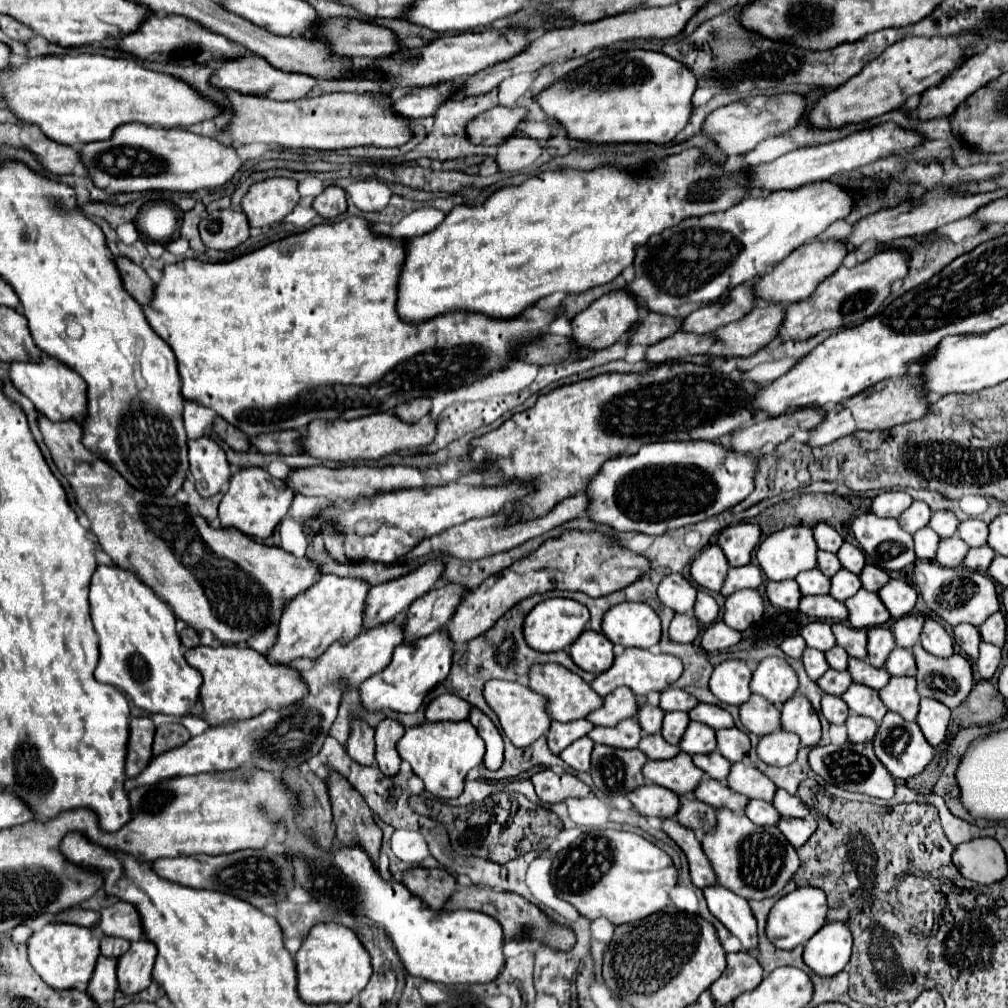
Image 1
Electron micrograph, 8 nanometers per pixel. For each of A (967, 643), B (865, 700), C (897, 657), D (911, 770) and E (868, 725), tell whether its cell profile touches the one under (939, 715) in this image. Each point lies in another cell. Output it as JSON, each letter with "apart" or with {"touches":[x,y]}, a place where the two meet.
{"A":"apart","B":"apart","C":"apart","D":{"touches":[923,735]},"E":"apart"}

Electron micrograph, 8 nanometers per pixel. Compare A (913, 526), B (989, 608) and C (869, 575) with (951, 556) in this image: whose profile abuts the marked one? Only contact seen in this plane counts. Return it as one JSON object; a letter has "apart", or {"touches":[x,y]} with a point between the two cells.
{"A":"apart","B":{"touches":[945,566]},"C":"apart"}

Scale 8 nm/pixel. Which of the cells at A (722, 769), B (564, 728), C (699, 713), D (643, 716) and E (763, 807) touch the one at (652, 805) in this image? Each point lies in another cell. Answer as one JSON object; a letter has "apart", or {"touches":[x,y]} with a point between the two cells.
{"A":"apart","B":"apart","C":"apart","D":"apart","E":"apart"}

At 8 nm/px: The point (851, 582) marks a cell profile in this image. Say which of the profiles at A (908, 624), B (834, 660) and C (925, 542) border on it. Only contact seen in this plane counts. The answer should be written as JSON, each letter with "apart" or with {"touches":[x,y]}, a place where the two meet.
{"A":"apart","B":"apart","C":"apart"}

